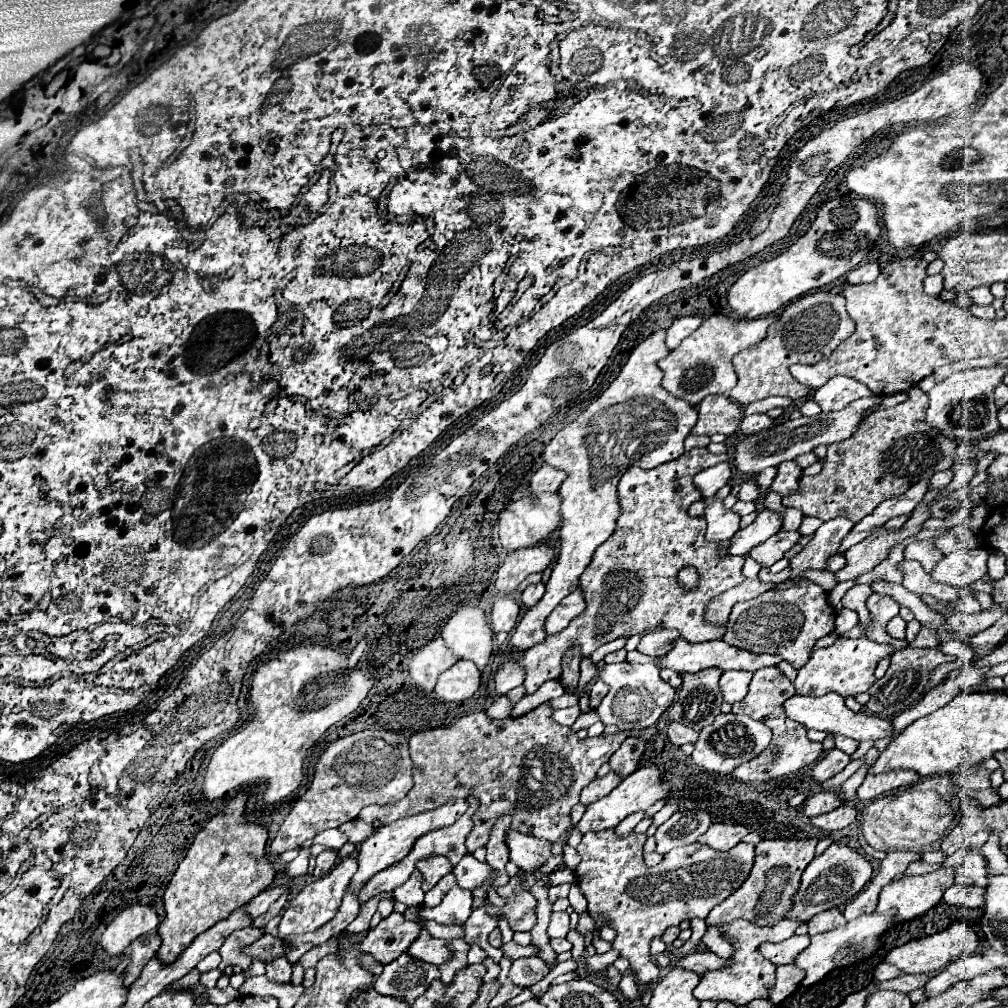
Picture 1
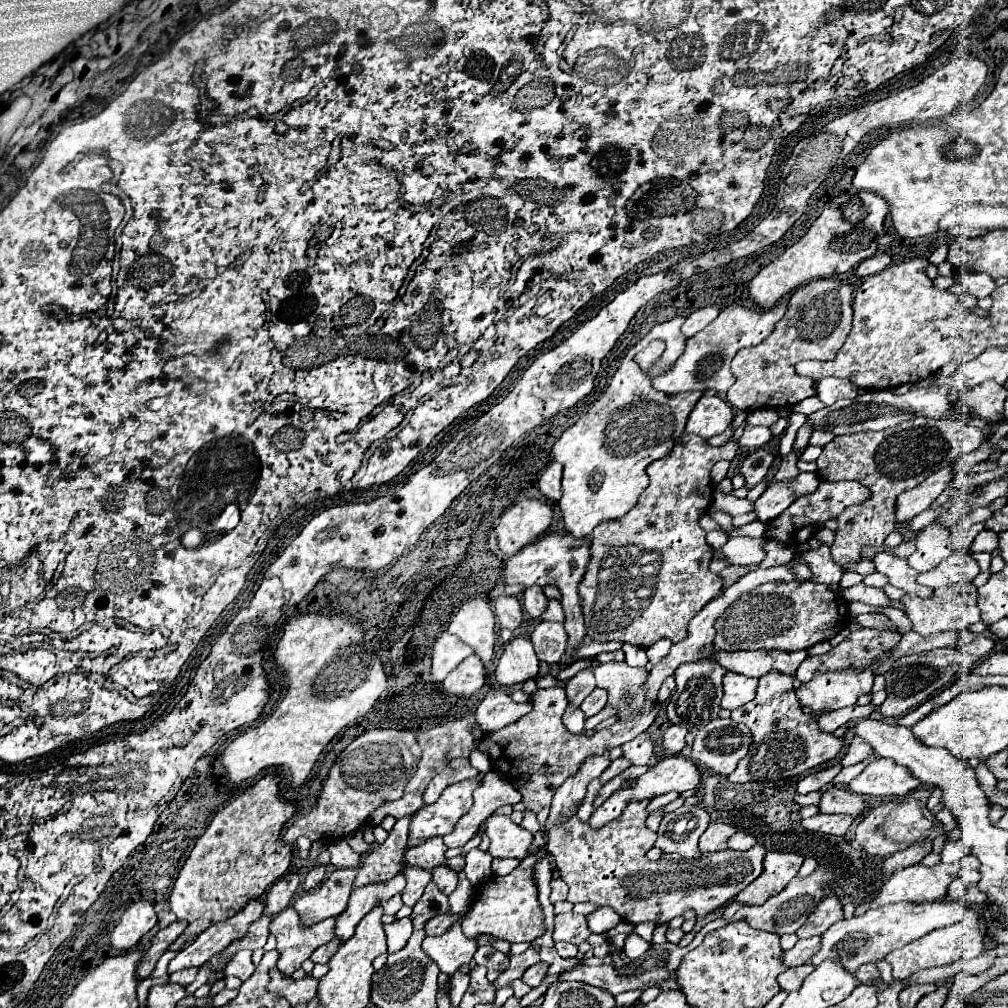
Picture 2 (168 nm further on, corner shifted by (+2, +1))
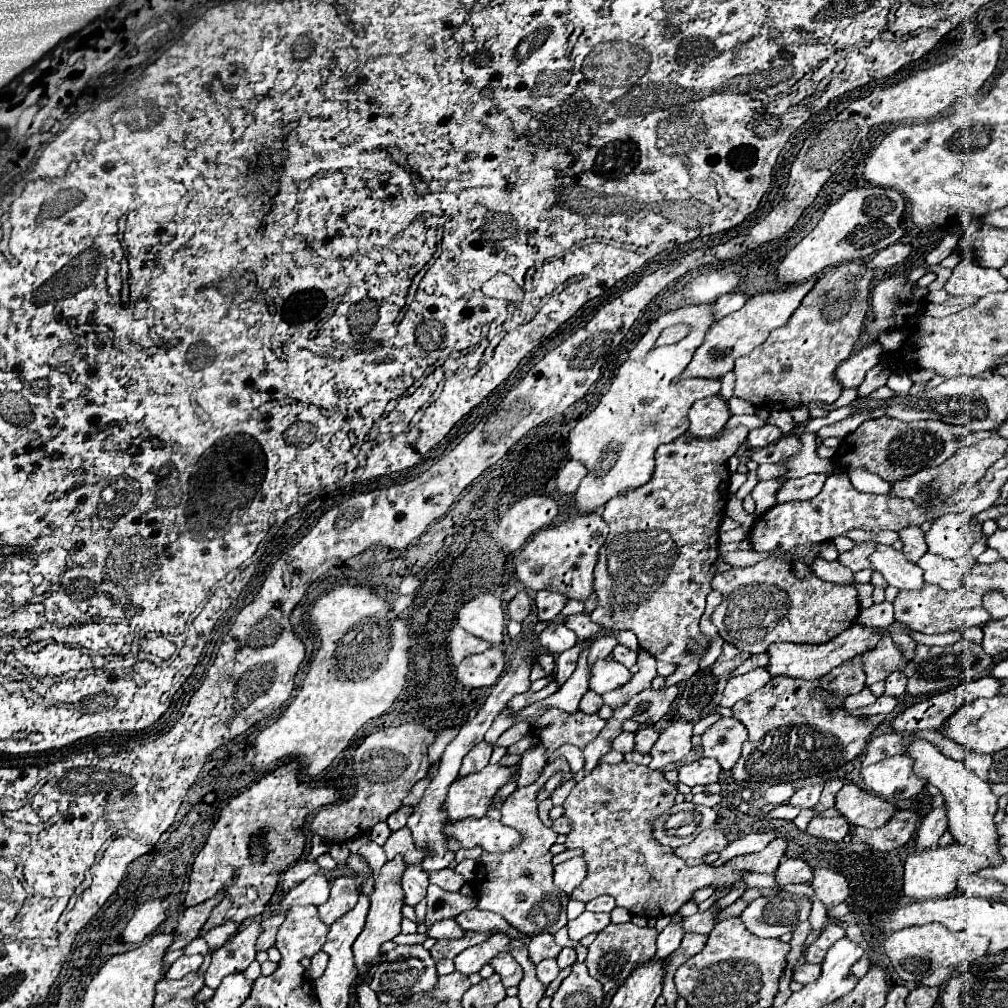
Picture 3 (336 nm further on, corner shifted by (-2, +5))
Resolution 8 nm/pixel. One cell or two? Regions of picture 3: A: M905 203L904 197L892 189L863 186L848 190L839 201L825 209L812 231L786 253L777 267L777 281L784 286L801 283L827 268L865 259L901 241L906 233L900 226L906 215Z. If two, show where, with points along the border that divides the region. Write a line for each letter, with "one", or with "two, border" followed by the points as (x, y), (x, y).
A: one

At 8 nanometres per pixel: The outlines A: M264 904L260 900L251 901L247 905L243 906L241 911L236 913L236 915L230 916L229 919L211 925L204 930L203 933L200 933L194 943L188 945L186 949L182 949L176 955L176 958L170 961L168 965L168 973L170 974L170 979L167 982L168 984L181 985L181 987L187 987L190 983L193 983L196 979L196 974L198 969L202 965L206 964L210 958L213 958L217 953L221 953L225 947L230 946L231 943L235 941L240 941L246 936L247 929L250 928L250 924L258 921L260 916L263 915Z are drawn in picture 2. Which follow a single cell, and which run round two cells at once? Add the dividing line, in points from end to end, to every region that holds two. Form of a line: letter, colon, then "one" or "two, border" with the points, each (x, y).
A: two, border (197, 969), (189, 967), (170, 974)

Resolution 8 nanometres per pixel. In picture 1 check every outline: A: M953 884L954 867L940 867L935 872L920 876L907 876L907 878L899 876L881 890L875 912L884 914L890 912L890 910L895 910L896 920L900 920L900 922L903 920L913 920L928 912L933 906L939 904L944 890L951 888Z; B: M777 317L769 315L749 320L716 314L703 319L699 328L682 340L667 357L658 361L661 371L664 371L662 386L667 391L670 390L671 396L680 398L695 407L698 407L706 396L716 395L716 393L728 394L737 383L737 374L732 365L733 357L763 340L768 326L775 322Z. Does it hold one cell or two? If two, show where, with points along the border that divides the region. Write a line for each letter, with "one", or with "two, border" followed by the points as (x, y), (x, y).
A: one
B: one

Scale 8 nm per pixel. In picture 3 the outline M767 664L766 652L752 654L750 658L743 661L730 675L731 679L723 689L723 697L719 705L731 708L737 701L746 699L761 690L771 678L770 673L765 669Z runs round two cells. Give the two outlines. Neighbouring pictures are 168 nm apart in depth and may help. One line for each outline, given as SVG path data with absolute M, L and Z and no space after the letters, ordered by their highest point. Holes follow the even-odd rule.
M765 653L760 654L752 654L750 658L743 661L740 666L737 667L736 671L730 675L731 677L735 677L736 675L743 675L744 673L748 673L748 671L753 671L754 669L758 669L758 667L766 667L768 664L768 656Z
M758 667L758 669L748 671L748 673L743 675L731 677L723 689L723 697L719 705L731 708L737 701L746 699L746 697L761 690L770 681L770 678L770 673L768 673L765 667Z

